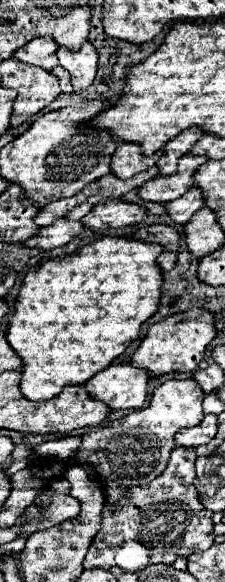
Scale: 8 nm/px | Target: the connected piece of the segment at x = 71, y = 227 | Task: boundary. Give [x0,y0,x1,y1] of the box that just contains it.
[24,218,82,250]

